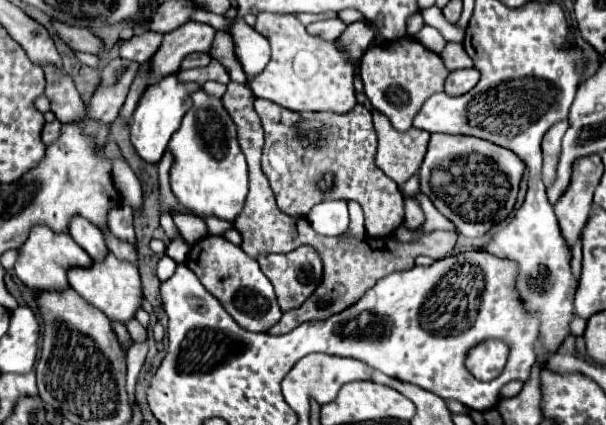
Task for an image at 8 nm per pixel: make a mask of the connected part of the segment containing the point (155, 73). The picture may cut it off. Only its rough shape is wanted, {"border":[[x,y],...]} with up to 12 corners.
{"border":[[186,22],[166,34],[148,82],[174,74],[188,54],[208,52],[214,28]]}

